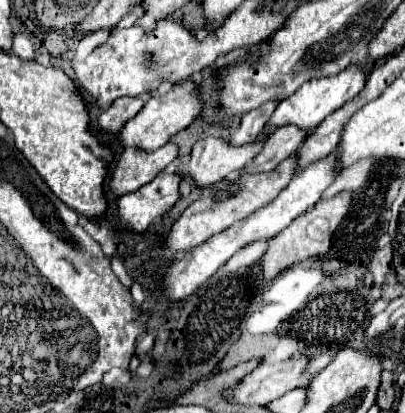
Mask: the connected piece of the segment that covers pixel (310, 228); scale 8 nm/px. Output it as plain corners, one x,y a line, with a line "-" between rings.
337,193
331,199
321,199
317,205
313,205
309,211
305,211
303,215
299,215
285,231
281,231
279,235
275,235
269,241
267,253
263,255
263,277
265,279
273,279
277,273
281,273
285,267
291,267
299,261
305,261
309,257
319,257
319,255
327,255
329,247
331,247
331,237
333,231
339,227
339,223
345,219
345,215
349,213
351,207
351,193

